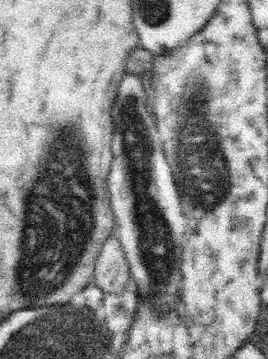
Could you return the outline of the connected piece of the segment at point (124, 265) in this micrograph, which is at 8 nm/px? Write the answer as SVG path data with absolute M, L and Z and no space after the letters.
M115 230L105 240L103 250L97 256L94 277L95 284L104 290L104 294L119 294L131 283L129 265Z

